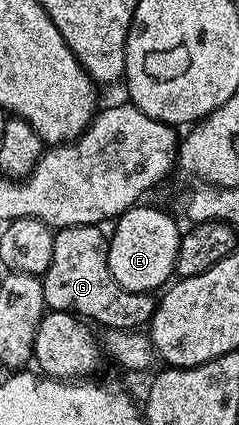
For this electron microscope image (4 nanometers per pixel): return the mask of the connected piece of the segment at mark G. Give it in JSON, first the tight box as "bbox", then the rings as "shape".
{"bbox":[41,225,156,331],"shape":[[[77,225],[60,227],[55,231],[53,257],[47,271],[41,276],[44,304],[50,310],[77,315],[92,324],[100,323],[99,327],[103,329],[134,331],[146,328],[155,312],[156,296],[124,291],[117,281],[113,281],[107,260],[108,236],[103,230],[99,225]]]}

